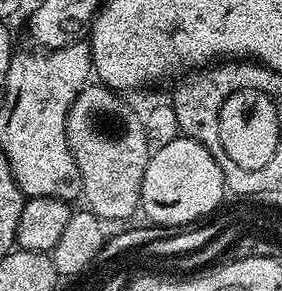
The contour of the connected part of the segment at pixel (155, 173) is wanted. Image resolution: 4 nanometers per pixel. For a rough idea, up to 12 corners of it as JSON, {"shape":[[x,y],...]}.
{"shape":[[175,135],[150,154],[140,209],[190,227],[227,193],[208,147]]}

